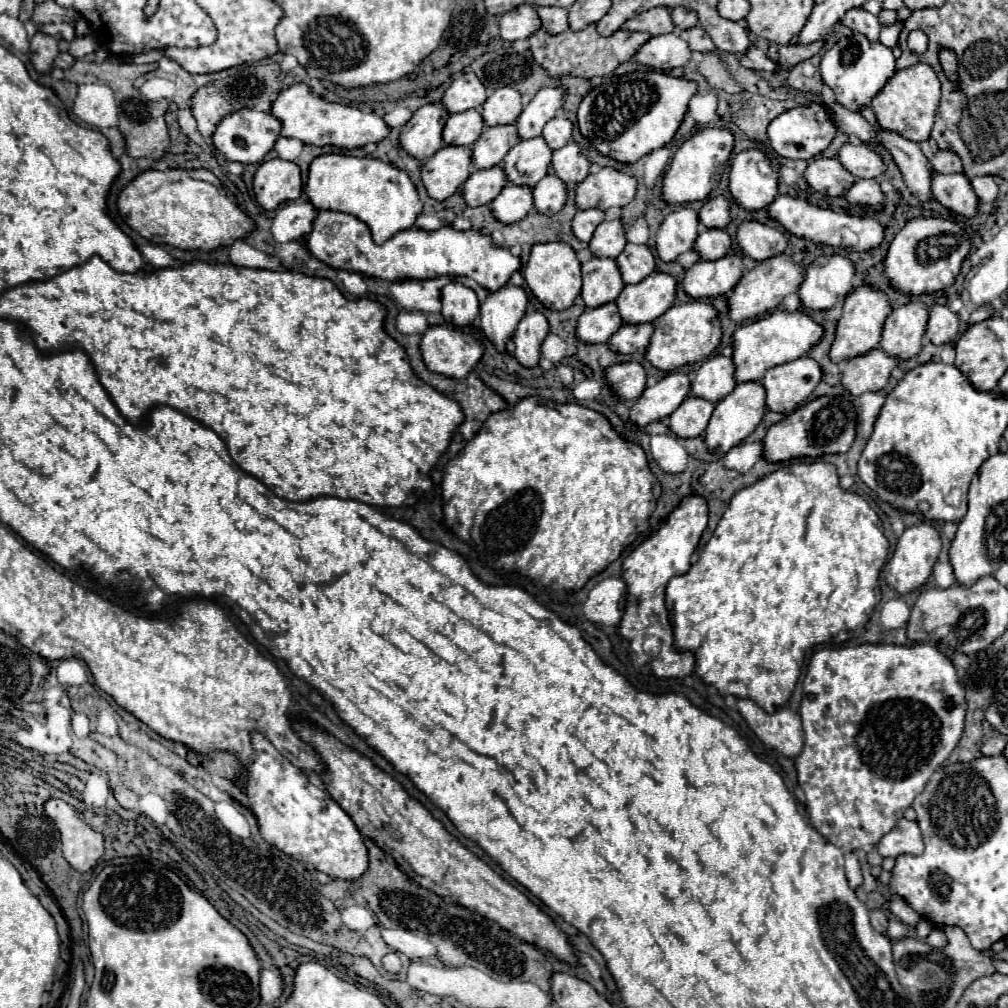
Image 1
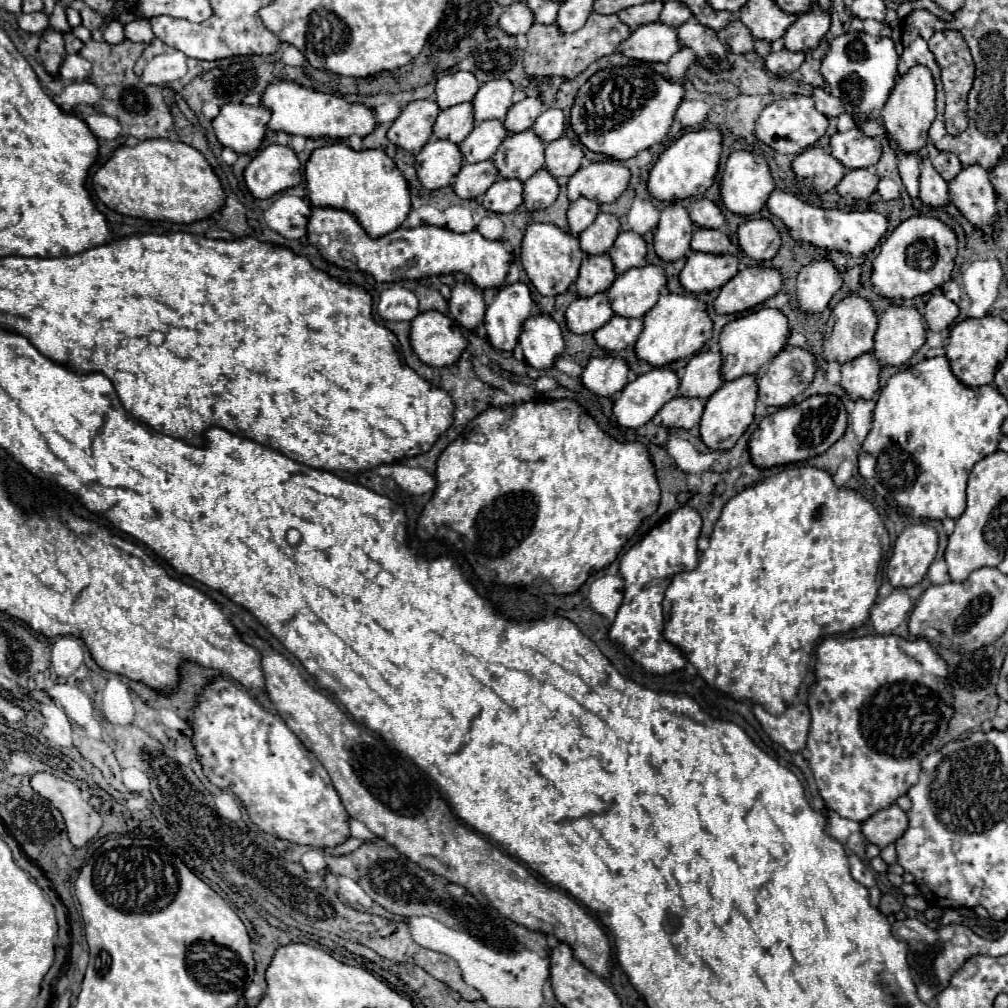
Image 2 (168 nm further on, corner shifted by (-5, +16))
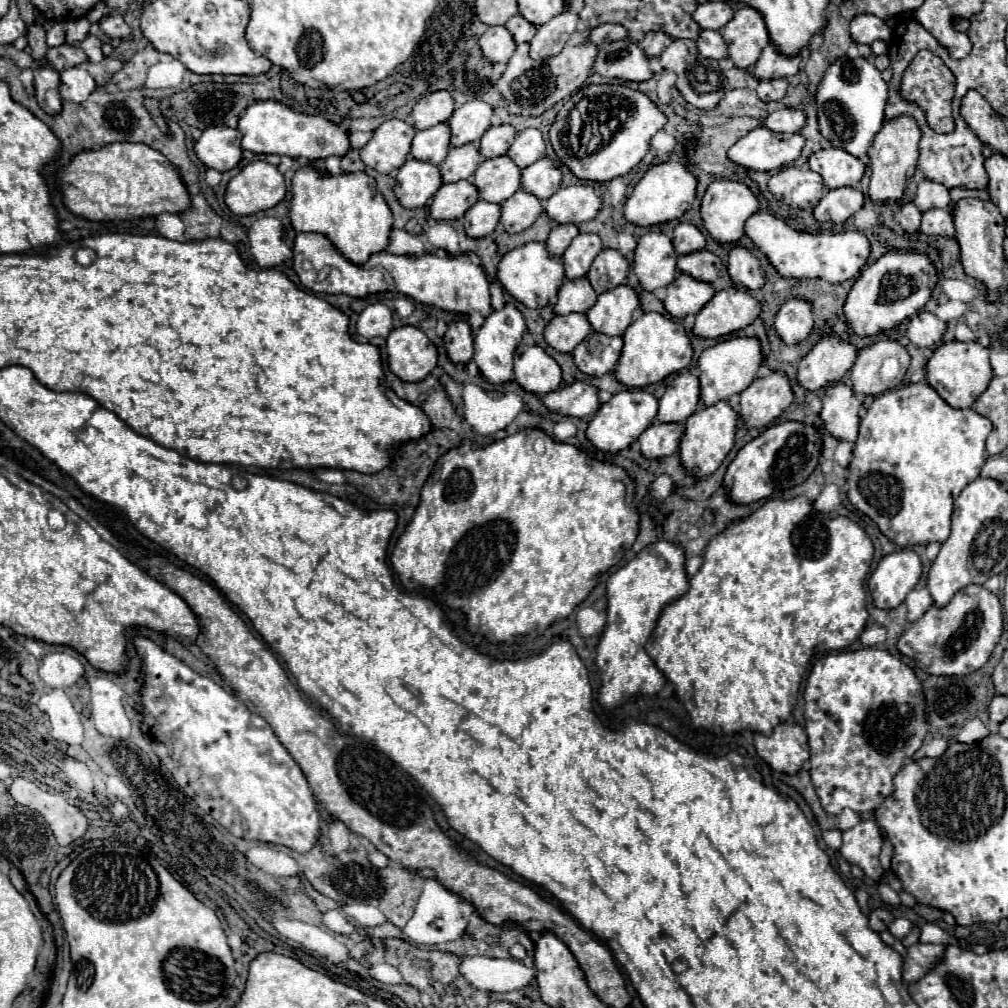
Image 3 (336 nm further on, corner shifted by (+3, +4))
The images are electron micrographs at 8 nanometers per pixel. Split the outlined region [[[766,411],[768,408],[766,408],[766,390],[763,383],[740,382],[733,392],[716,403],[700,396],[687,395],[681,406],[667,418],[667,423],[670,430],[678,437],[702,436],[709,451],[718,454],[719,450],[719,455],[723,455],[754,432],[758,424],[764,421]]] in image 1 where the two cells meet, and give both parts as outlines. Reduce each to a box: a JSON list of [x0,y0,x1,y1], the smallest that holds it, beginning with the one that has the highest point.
[[702,383,768,455],[667,395,715,438]]

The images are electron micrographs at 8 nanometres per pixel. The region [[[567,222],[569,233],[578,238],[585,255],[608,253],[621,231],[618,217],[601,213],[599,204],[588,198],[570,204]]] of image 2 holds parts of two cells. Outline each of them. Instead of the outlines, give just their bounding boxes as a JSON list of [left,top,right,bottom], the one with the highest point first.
[[567,198,601,237],[577,213,620,255]]

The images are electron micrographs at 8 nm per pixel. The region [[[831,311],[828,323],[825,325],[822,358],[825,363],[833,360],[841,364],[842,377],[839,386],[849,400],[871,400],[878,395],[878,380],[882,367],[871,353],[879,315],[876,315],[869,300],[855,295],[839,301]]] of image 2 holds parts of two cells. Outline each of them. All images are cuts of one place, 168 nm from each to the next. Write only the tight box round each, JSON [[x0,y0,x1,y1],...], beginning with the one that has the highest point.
[[822,296,879,365],[839,352,882,400]]

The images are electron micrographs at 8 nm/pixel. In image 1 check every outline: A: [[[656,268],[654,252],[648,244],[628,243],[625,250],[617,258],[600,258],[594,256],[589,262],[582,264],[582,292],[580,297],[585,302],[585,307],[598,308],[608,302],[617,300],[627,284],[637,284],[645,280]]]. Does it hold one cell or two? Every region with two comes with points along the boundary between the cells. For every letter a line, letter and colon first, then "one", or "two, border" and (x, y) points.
A: two, border (613, 259), (616, 261), (621, 278), (626, 284)

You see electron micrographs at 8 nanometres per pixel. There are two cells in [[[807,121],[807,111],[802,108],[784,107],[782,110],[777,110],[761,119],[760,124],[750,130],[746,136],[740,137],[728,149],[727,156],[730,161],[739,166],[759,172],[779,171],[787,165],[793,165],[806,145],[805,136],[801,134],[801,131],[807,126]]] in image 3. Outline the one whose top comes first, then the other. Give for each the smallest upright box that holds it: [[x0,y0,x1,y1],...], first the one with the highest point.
[[760,107,807,132],[727,124,806,171]]

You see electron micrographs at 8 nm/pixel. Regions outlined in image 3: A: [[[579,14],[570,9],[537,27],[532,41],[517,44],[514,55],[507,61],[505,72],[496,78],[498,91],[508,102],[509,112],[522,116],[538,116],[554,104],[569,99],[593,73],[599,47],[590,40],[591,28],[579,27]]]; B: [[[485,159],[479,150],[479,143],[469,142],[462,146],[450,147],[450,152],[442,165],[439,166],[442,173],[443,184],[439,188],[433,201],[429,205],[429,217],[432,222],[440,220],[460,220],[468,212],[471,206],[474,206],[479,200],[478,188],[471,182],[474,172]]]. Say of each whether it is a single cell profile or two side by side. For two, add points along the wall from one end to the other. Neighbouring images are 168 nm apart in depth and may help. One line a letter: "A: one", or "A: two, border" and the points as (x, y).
A: two, border (579, 27), (568, 38), (561, 50), (549, 57), (534, 59), (529, 54), (529, 43)
B: two, border (470, 179), (465, 178), (443, 183)

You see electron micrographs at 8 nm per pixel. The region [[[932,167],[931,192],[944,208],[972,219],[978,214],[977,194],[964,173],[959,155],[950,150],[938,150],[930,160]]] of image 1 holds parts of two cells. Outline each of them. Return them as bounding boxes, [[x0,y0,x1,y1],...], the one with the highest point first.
[[930,150,964,175],[932,171,980,219]]

